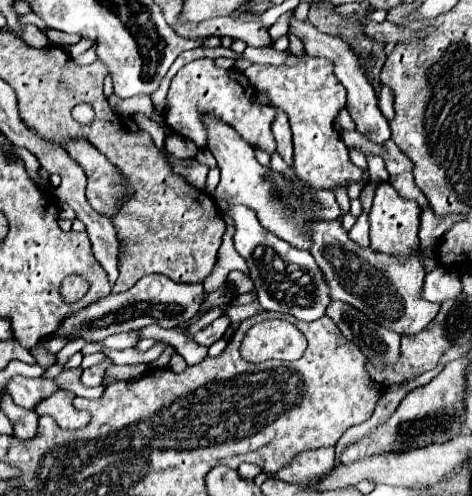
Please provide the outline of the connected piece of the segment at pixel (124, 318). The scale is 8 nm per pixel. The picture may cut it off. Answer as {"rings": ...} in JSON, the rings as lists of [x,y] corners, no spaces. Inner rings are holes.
{"rings":[[[145,275],[131,287],[127,293],[107,295],[105,299],[89,305],[87,309],[71,315],[61,327],[53,333],[55,337],[63,335],[69,341],[83,337],[87,341],[103,341],[109,335],[141,329],[147,325],[161,325],[161,327],[177,327],[193,319],[205,301],[203,283],[175,283],[165,275]]]}

